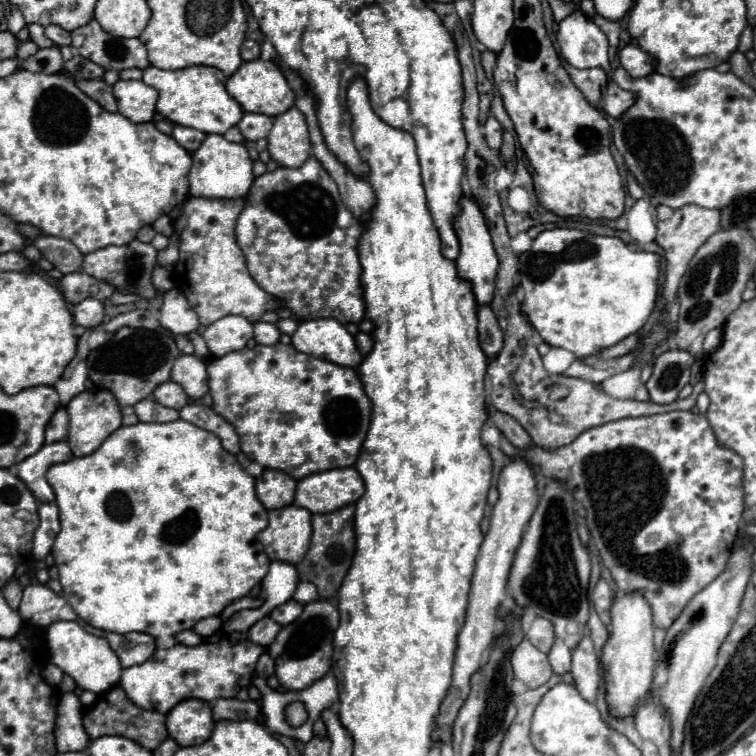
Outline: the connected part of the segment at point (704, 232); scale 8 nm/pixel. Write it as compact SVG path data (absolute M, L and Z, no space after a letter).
M658 206L658 236L656 242L660 244L660 248L664 250L666 256L666 272L664 272L664 288L662 288L662 298L666 304L672 304L676 300L676 290L678 290L678 282L684 276L688 262L692 260L692 256L696 254L696 250L700 248L700 244L704 244L714 232L720 230L720 210L708 210L708 208L700 208L700 206L684 206L680 210L672 210L668 206Z

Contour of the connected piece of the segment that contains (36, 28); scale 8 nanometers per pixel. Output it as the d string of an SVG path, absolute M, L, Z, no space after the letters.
M28 24L26 28L28 28L28 32L30 32L30 38L32 38L40 48L50 48L50 46L54 46L54 42L44 36L44 28L42 28L40 24Z

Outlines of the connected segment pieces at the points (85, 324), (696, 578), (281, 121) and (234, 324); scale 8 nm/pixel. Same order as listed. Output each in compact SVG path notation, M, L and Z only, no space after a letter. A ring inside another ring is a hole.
M86 298L74 306L74 324L82 328L96 328L104 320L104 304L94 298Z
M668 412L668 414L656 414L656 416L642 416L642 418L622 418L622 420L616 420L616 422L608 422L608 424L602 424L602 426L596 426L596 428L590 428L586 430L584 434L580 434L570 446L562 446L558 448L556 452L548 452L548 450L542 450L538 446L532 446L528 452L526 452L528 460L534 462L536 466L540 466L542 474L548 476L548 478L558 478L558 480L566 480L568 484L568 490L574 494L574 498L586 508L586 524L588 524L588 530L592 534L592 540L600 552L600 558L602 558L602 564L610 570L618 590L622 594L628 594L628 592L640 592L650 608L652 608L652 616L654 616L654 626L656 628L668 628L676 616L680 616L680 612L684 610L684 606L688 604L688 600L692 596L696 596L696 592L700 592L702 588L706 588L712 580L716 580L716 576L720 576L720 572L724 572L726 564L728 564L728 556L730 556L730 548L736 540L736 532L740 530L740 524L742 524L742 510L744 510L744 492L742 492L742 458L720 446L716 442L716 436L706 420L704 414L692 414L692 412ZM662 478L662 486L660 486L660 492L658 486L654 486L658 480Z
M298 108L274 118L274 126L268 134L268 152L272 160L286 168L300 168L310 158L310 138L304 114Z
M224 316L204 330L204 340L214 356L242 350L252 338L252 324L242 316Z

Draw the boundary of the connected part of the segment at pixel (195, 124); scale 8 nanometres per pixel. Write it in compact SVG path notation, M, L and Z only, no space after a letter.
M148 66L144 70L144 84L158 90L160 98L156 110L174 124L196 128L204 134L226 134L242 118L240 104L226 92L226 76L210 66L188 66L182 70L160 70Z

